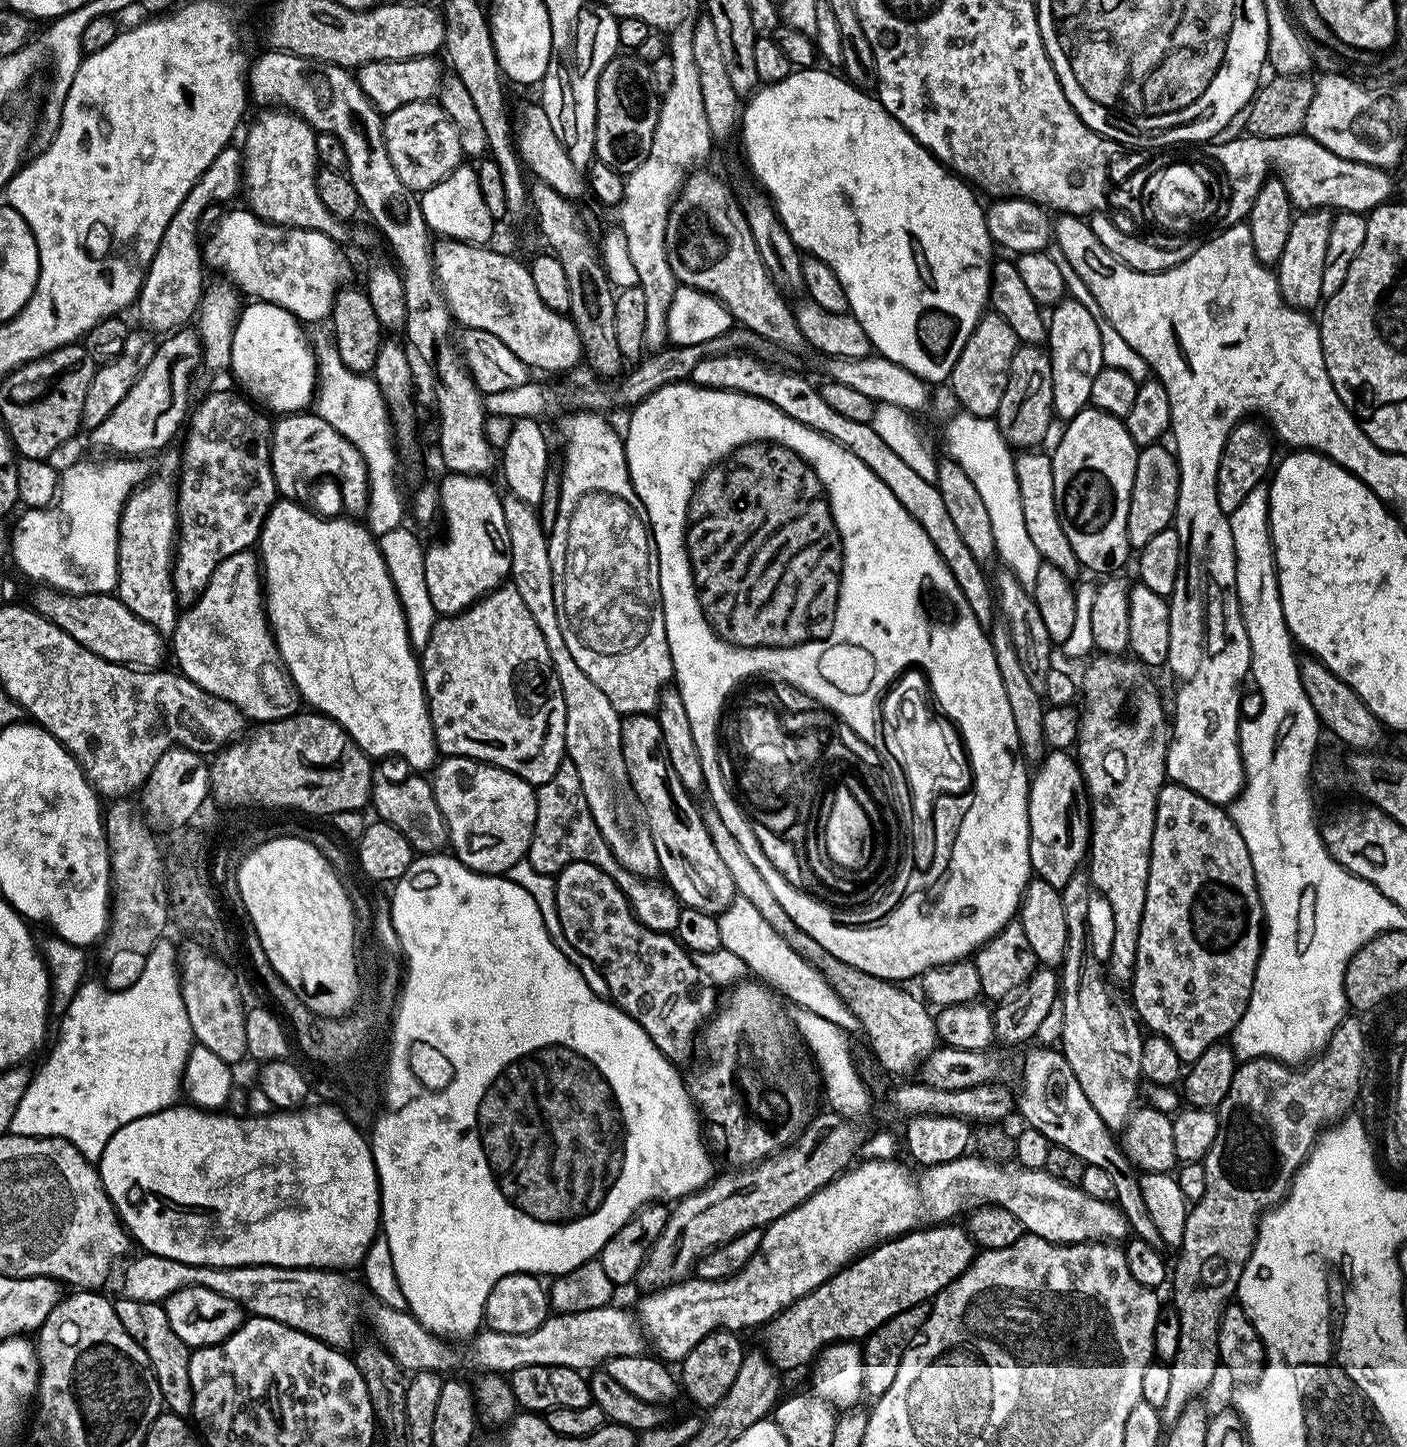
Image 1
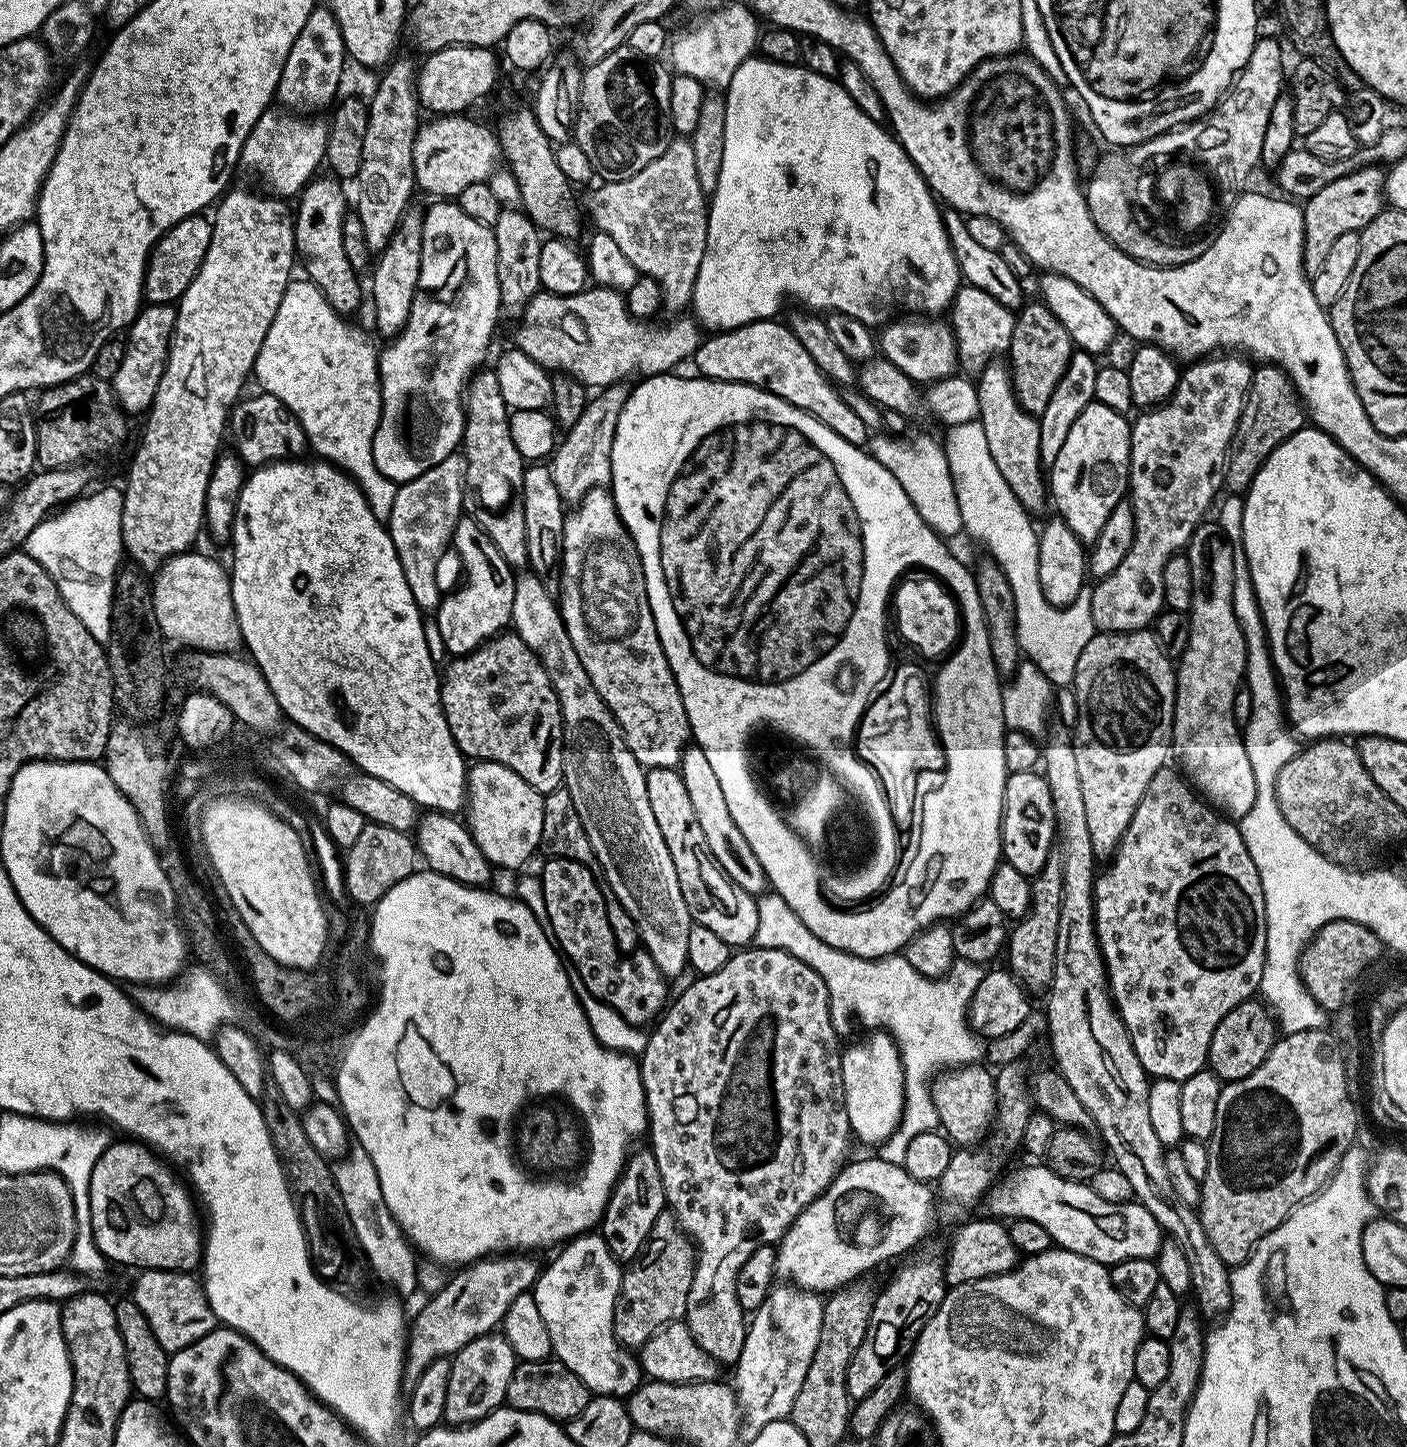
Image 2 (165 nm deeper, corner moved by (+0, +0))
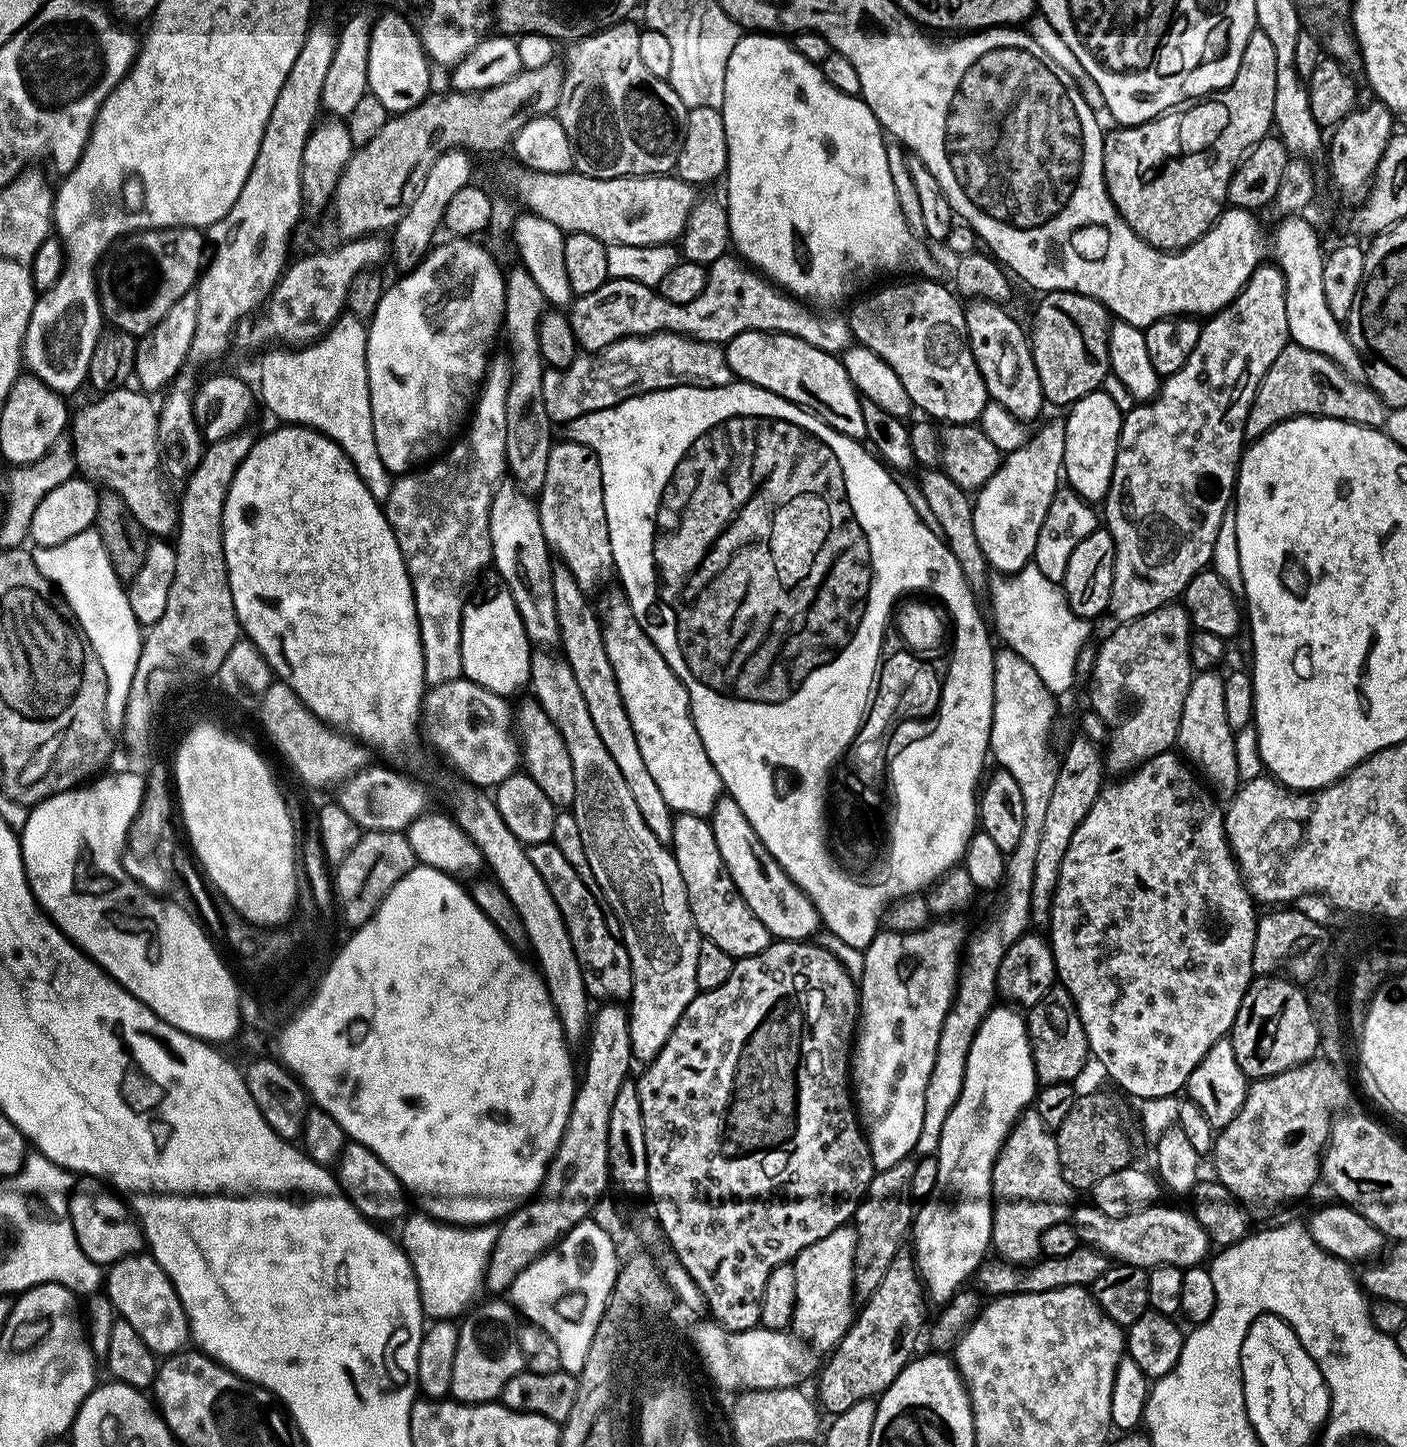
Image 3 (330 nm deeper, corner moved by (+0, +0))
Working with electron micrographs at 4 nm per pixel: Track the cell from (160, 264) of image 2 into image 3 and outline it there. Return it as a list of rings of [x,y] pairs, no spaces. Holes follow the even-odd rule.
[[[181,226],[179,228],[149,228],[147,230],[141,230],[138,232],[133,232],[121,239],[119,243],[115,245],[109,251],[108,255],[104,257],[99,269],[98,269],[98,279],[96,281],[96,291],[100,293],[100,314],[101,317],[111,327],[121,328],[126,330],[134,337],[142,337],[149,332],[154,326],[158,326],[158,322],[162,322],[162,318],[166,318],[166,310],[170,310],[170,306],[174,306],[174,302],[178,302],[178,298],[182,298],[182,294],[193,291],[195,289],[200,274],[202,271],[202,265],[206,260],[206,252],[204,256],[204,244],[206,248],[206,236],[203,231],[199,228],[194,228],[191,226]]]

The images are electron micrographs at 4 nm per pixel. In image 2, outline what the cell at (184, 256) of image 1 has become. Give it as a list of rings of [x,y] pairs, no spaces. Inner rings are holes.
[[[269,110],[267,112],[263,112],[261,116],[258,118],[258,122],[254,122],[254,126],[250,130],[250,134],[246,138],[246,142],[242,146],[242,150],[240,151],[240,162],[239,167],[241,169],[245,168],[248,172],[253,172],[254,175],[257,176],[258,179],[264,183],[263,191],[265,193],[271,194],[277,198],[289,198],[288,196],[292,196],[292,198],[299,197],[300,193],[304,191],[306,185],[308,185],[308,181],[313,179],[317,175],[318,169],[316,167],[319,164],[323,165],[325,163],[324,155],[326,154],[326,138],[328,137],[328,126],[327,123],[322,119],[320,120],[312,120],[316,118],[309,118],[304,114],[293,114],[288,110],[279,110],[280,112],[275,112],[275,110]]]

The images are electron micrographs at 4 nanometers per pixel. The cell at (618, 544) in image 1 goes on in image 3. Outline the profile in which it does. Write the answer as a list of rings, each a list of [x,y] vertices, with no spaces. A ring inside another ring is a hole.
[[[617,594],[602,612],[602,627],[606,658],[610,658],[610,666],[614,668],[614,678],[650,778],[662,790],[662,798],[666,798],[673,813],[711,817],[722,795],[720,775],[706,754],[706,746],[702,746],[702,738],[698,738],[684,683],[670,670],[666,658],[662,658],[642,626],[638,626],[623,595]]]

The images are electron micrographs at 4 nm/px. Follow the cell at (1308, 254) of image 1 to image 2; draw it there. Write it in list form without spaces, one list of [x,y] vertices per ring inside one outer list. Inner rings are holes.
[[[1380,166],[1354,170],[1342,178],[1334,178],[1334,182],[1330,182],[1330,186],[1322,186],[1322,190],[1318,190],[1318,194],[1314,194],[1309,200],[1303,201],[1304,270],[1309,277],[1318,274],[1318,270],[1322,270],[1330,246],[1334,246],[1336,239],[1342,234],[1363,232],[1364,227],[1377,214],[1385,211],[1385,175],[1385,169]]]

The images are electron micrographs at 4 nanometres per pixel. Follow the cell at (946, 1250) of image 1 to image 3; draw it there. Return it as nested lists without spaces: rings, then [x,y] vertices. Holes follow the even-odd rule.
[[[1081,1246],[1066,1254],[1066,1258],[1050,1258],[1044,1256],[1037,1259],[1031,1266],[1010,1264],[999,1258],[985,1259],[976,1269],[974,1284],[985,1297],[1013,1296],[1015,1292],[1045,1292],[1058,1290],[1062,1286],[1078,1286],[1088,1288],[1110,1267],[1110,1257],[1091,1246]]]

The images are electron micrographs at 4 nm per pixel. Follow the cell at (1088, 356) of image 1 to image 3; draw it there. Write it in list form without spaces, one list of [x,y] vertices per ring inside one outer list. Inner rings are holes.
[[[1052,420],[1049,424],[1041,423],[1036,434],[1027,439],[1027,443],[1001,459],[1000,469],[987,480],[975,493],[972,509],[974,510],[974,534],[978,537],[978,546],[982,546],[982,554],[988,559],[989,569],[1000,574],[1011,574],[1022,570],[1033,563],[1038,546],[1038,530],[1042,530],[1042,522],[1046,522],[1046,510],[1050,510],[1050,502],[1056,496],[1057,488],[1062,484],[1064,455],[1066,454],[1066,430],[1064,420]]]

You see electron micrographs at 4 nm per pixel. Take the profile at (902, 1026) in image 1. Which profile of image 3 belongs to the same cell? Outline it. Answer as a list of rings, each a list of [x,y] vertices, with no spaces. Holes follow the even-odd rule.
[[[1029,1110],[1016,1121],[1016,1126],[1008,1135],[1000,1156],[992,1170],[992,1242],[995,1255],[1010,1264],[1028,1266],[1041,1255],[1042,1234],[1055,1224],[1063,1224],[1073,1215],[1074,1189],[1062,1178],[1062,1166],[1058,1162],[1058,1146],[1053,1129],[1038,1118],[1034,1110]]]

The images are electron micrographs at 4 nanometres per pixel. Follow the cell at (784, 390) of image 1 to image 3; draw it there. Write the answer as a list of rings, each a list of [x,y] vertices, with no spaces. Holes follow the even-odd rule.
[[[785,332],[738,334],[728,341],[724,353],[737,381],[770,390],[791,404],[807,408],[851,440],[865,439],[866,418],[862,412],[862,397],[850,382],[850,374],[846,374],[839,355],[818,350],[818,346],[810,346],[810,342],[802,342],[802,338]]]

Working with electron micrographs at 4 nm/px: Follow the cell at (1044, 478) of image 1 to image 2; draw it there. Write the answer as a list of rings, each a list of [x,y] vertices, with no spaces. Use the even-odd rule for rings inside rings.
[[[993,362],[984,367],[975,381],[978,406],[978,417],[982,430],[986,430],[986,442],[990,446],[990,458],[994,458],[994,466],[1006,478],[1006,486],[1014,490],[1014,498],[1030,514],[1037,514],[1050,504],[1050,489],[1046,483],[1046,465],[1040,461],[1042,434],[1040,422],[1022,406],[1016,397],[1012,385],[1012,373],[1007,363]]]

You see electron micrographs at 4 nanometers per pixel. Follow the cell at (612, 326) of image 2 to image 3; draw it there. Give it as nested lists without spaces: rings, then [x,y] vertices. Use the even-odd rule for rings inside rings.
[[[729,254],[718,258],[712,264],[707,265],[708,270],[708,281],[706,286],[702,290],[702,294],[698,294],[698,298],[694,298],[694,302],[686,302],[685,304],[679,304],[678,302],[670,302],[666,298],[660,296],[659,291],[655,287],[648,287],[643,285],[640,281],[630,281],[630,280],[616,280],[608,279],[605,284],[598,286],[598,290],[594,290],[591,294],[586,294],[585,296],[576,296],[573,299],[570,307],[567,309],[566,315],[569,320],[570,326],[573,328],[574,338],[576,339],[577,344],[585,353],[588,354],[599,354],[606,346],[610,346],[614,342],[619,340],[625,340],[627,336],[653,336],[655,332],[677,332],[683,336],[695,336],[698,340],[705,340],[711,344],[718,344],[721,346],[727,345],[729,340],[732,340],[738,334],[746,334],[747,332],[785,332],[791,336],[797,336],[802,338],[802,342],[810,342],[810,346],[818,346],[818,350],[826,350],[833,354],[843,354],[846,349],[851,348],[854,339],[851,332],[851,326],[849,321],[845,319],[842,315],[840,316],[827,316],[827,311],[820,310],[817,311],[815,307],[809,306],[805,301],[798,300],[794,296],[789,296],[783,288],[777,288],[771,280],[767,280],[765,276],[761,276],[757,269],[747,265],[743,260],[740,259],[739,255]]]

